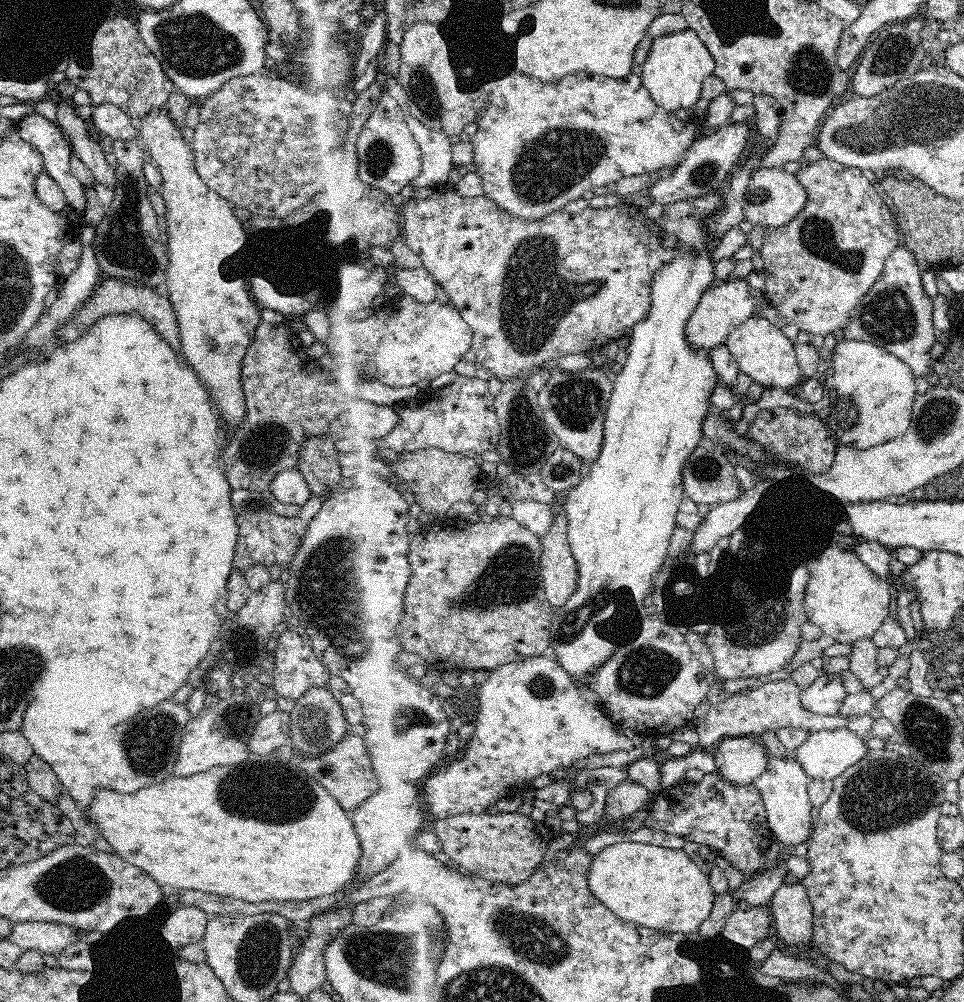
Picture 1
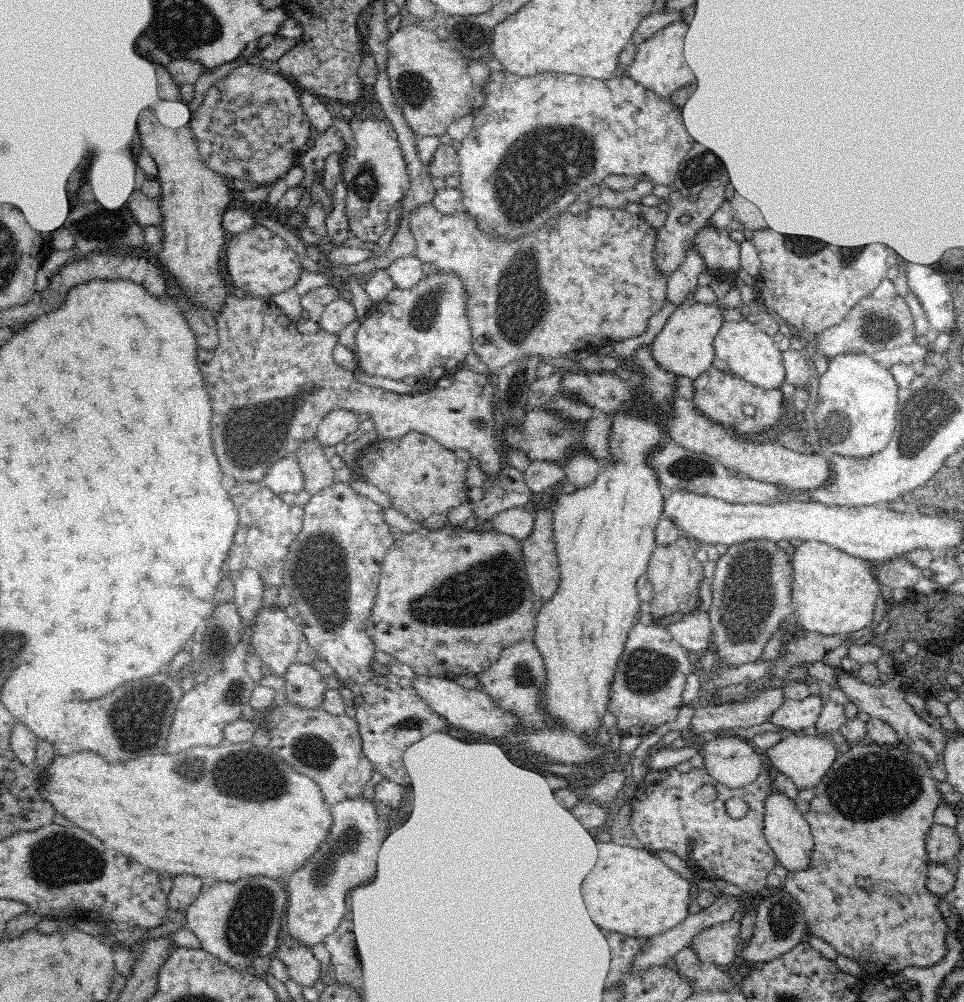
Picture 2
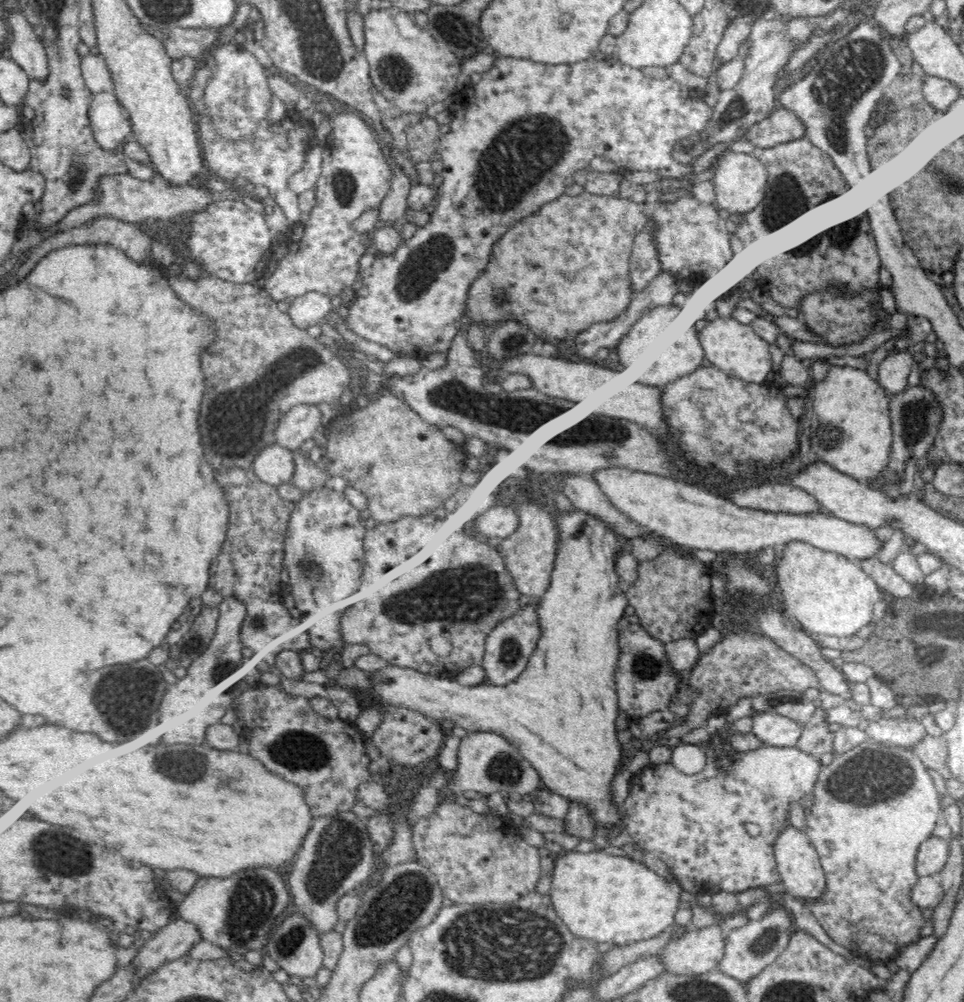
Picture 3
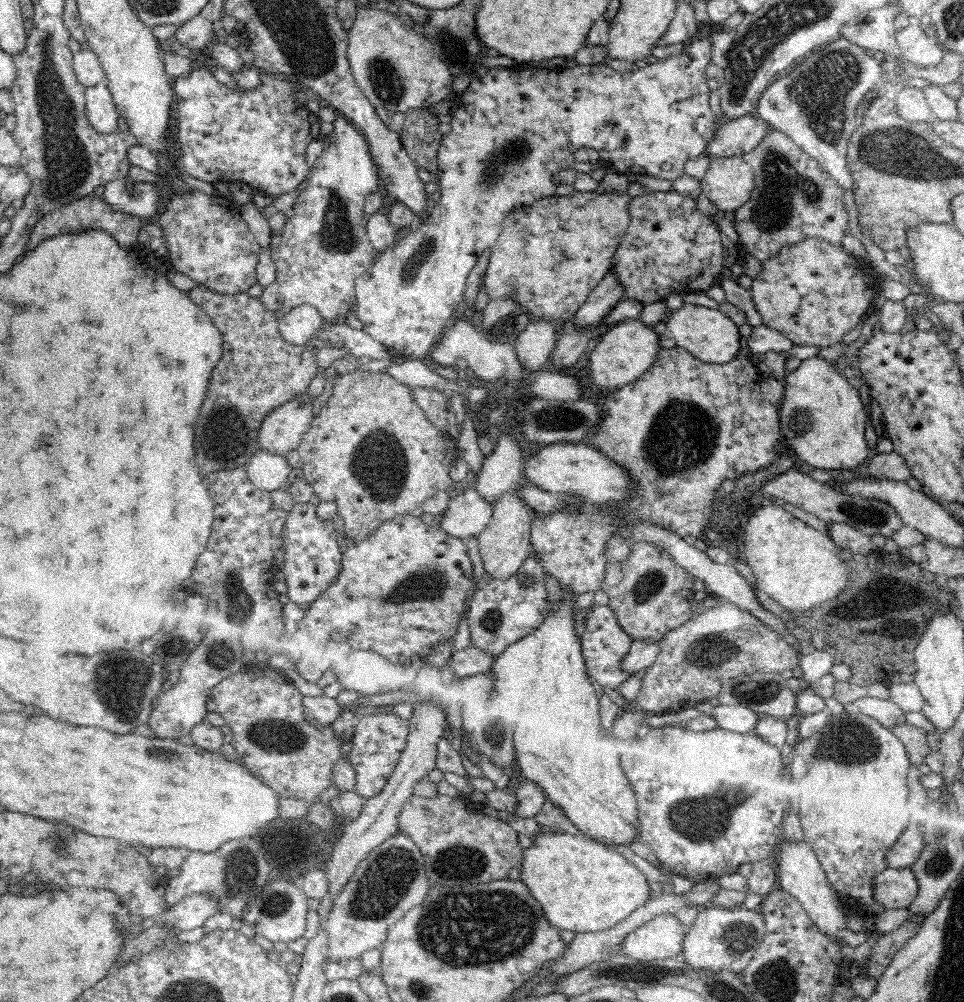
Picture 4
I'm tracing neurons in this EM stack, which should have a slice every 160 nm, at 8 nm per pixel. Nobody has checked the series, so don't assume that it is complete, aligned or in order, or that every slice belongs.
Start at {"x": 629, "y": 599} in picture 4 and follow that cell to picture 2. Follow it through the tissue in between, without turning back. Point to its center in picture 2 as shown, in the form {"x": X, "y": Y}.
{"x": 673, "y": 569}

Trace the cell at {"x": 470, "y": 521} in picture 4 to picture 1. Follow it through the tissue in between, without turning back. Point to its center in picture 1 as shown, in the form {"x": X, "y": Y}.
{"x": 536, "y": 517}

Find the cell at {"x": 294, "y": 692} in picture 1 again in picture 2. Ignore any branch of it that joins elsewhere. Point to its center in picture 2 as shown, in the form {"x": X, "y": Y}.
{"x": 280, "y": 643}

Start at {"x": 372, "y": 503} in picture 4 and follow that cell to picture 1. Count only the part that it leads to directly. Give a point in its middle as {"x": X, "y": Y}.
{"x": 439, "y": 479}

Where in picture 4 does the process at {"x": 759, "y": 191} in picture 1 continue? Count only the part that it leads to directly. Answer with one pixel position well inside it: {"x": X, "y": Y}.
{"x": 729, "y": 182}

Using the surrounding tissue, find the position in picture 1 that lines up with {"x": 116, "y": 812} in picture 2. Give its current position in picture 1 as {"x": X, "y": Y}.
{"x": 117, "y": 821}

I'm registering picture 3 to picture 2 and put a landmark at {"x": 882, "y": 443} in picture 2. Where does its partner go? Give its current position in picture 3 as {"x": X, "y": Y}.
{"x": 891, "y": 455}

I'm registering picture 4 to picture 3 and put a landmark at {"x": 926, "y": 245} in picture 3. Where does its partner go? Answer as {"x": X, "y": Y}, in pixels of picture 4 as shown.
{"x": 912, "y": 234}

